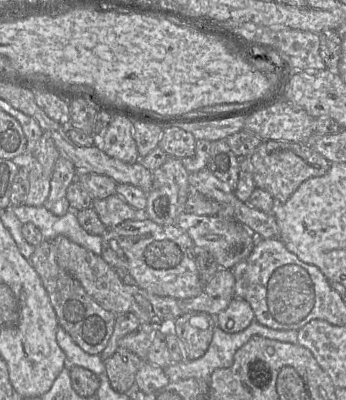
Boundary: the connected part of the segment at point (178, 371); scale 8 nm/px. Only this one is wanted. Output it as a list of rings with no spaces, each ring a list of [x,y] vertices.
[[[255,319],[243,331],[226,333],[215,326],[212,341],[206,353],[199,359],[171,363],[164,370],[170,382],[198,378],[210,380],[214,370],[233,365],[235,353],[253,336],[297,344],[297,330],[275,330],[261,325]]]

